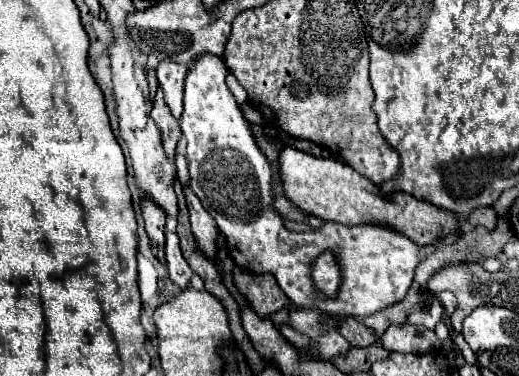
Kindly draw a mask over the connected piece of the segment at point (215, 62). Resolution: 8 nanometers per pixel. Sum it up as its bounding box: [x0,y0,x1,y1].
[181,55,419,317]

